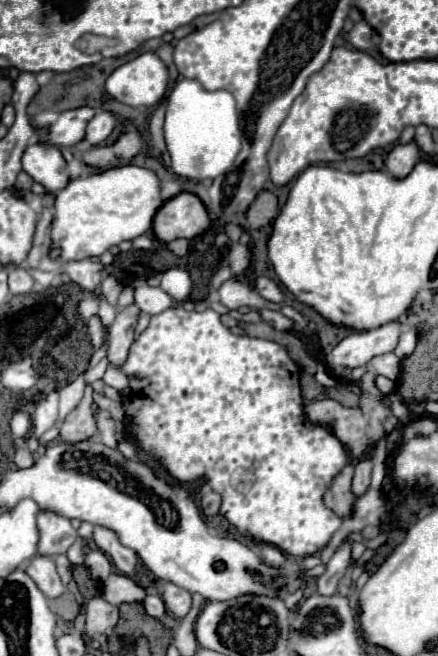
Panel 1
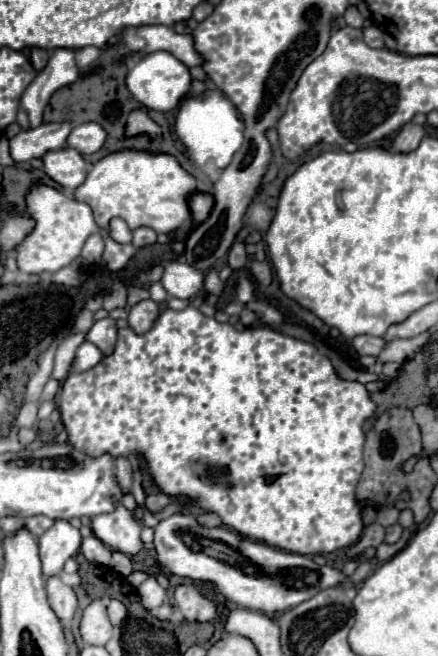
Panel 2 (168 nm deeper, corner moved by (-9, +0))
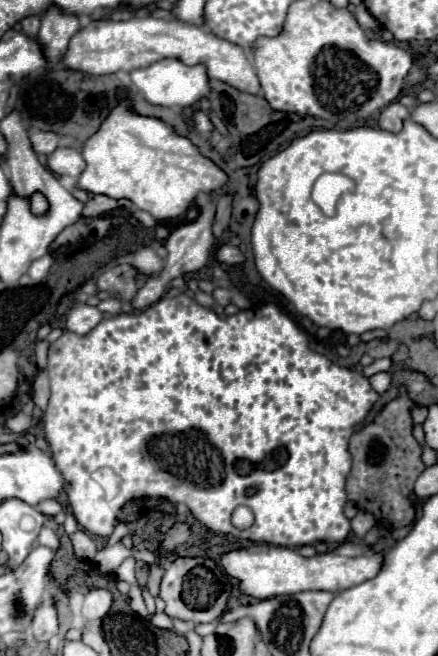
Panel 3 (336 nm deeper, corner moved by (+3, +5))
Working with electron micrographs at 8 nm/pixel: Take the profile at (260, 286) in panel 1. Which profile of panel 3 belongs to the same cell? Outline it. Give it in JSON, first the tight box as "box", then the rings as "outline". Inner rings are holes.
{"box":[218,244,246,264],"outline":[[[226,244],[226,246],[222,246],[218,250],[218,260],[220,262],[226,262],[226,264],[244,264],[246,258],[244,258],[244,254],[238,248]]]}

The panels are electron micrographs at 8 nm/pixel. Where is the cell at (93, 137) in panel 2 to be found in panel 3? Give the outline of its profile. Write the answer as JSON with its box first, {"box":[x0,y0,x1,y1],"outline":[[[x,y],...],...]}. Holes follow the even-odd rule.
{"box":[30,132,60,154],"outline":[[[34,132],[30,136],[30,140],[32,140],[32,146],[38,154],[50,154],[58,148],[60,134],[56,134],[56,132]]]}

